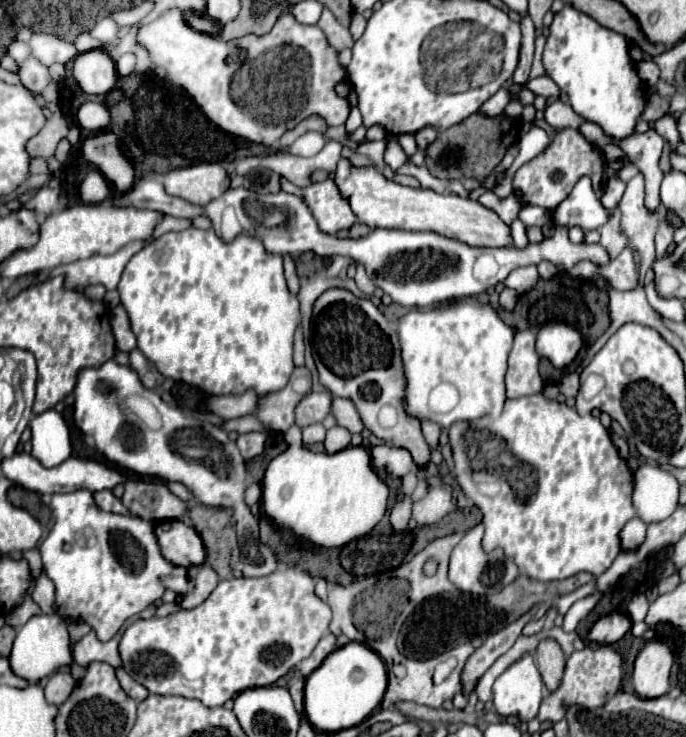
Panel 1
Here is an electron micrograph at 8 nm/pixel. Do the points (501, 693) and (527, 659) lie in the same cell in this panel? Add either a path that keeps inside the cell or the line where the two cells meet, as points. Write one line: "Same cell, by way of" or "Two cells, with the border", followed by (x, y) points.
Same cell, by way of (513, 677)

